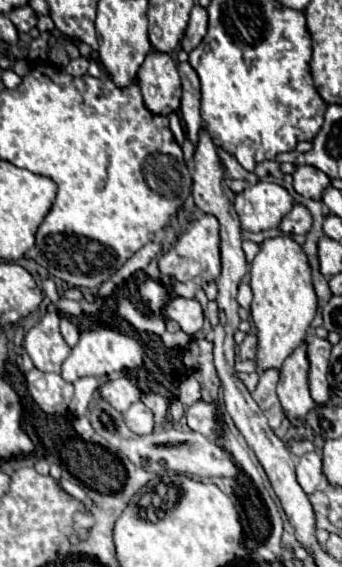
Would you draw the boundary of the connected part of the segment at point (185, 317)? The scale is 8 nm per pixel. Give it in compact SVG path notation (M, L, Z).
M174 297L170 303L164 307L164 315L168 319L178 321L184 333L196 335L202 325L204 325L204 311L196 299L184 299L184 297Z

